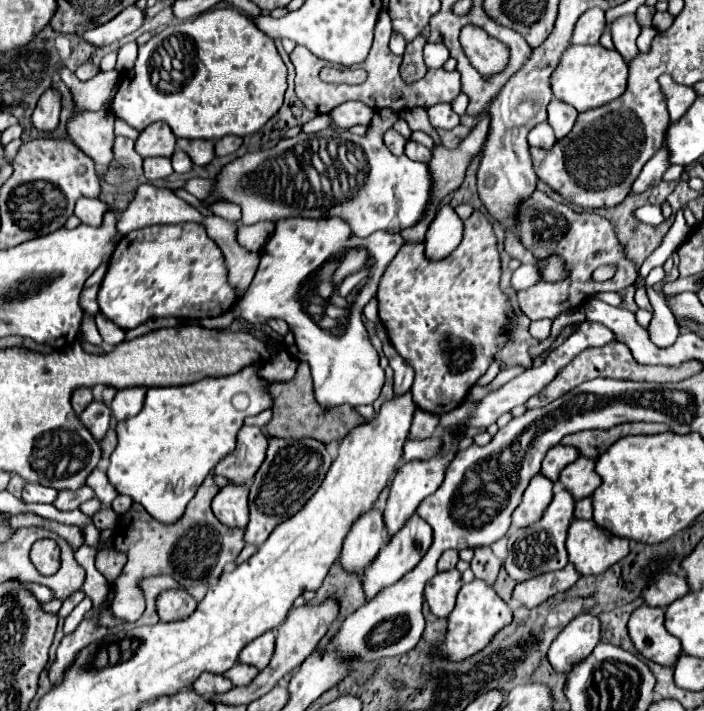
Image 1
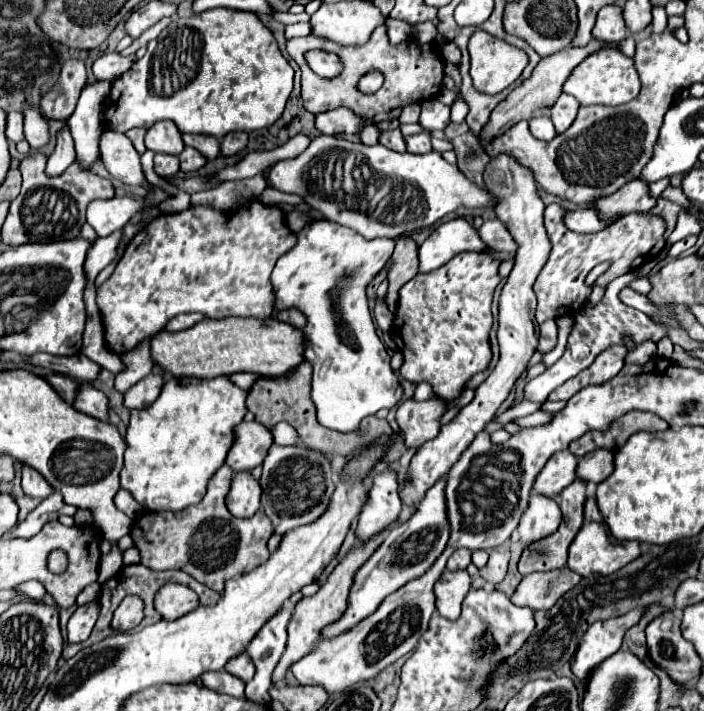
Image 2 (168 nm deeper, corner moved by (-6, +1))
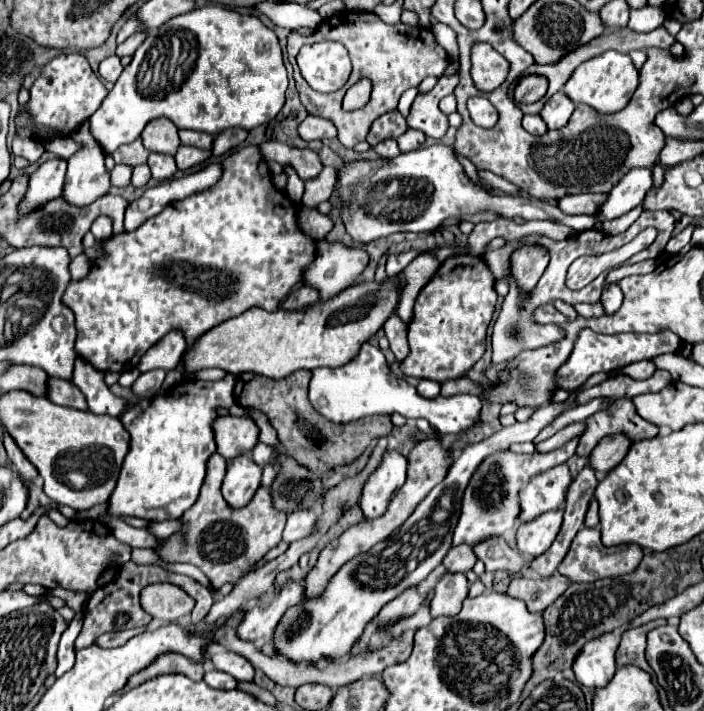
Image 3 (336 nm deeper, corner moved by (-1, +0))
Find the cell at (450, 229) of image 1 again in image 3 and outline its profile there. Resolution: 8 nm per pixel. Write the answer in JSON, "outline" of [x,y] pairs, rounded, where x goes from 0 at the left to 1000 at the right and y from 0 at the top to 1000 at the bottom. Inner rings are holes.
{"outline":[[[615,352],[598,354],[592,363],[587,363],[578,377],[572,380],[572,391],[575,391],[575,402],[570,405],[570,422],[564,430],[564,442],[567,447],[578,456],[587,444],[587,422],[592,419],[592,411],[607,399],[607,394],[618,385],[618,380],[624,377],[624,366],[618,360]]]}

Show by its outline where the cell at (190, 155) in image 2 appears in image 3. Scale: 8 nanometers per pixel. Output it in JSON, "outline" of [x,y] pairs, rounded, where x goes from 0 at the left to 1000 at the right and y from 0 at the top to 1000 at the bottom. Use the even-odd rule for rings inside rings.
{"outline":[[[254,205],[249,225],[251,225],[254,239],[268,239],[268,236],[291,228],[297,219],[300,219],[297,211],[286,211],[286,208],[274,208],[274,205]]]}

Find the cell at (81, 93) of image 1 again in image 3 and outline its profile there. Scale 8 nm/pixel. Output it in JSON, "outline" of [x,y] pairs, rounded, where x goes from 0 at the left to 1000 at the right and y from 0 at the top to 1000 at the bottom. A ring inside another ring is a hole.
{"outline":[[[118,172],[101,194],[115,208],[98,222],[89,276],[98,287],[121,290],[158,267],[158,248],[149,233],[146,208],[132,194],[126,172]]]}

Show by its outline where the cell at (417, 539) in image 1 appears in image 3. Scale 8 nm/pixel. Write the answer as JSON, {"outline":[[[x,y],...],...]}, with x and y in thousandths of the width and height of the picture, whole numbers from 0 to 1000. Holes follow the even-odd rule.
{"outline":[[[800,565],[768,571],[754,585],[754,591],[720,599],[697,616],[678,624],[666,624],[661,633],[655,633],[643,644],[629,678],[624,678],[607,695],[607,700],[592,712],[592,717],[553,757],[496,788],[490,799],[484,799],[479,810],[473,810],[467,827],[453,838],[453,844],[430,844],[422,852],[411,855],[411,861],[405,861],[391,889],[393,917],[413,931],[453,931],[459,923],[484,925],[496,920],[499,909],[516,892],[518,880],[538,864],[538,858],[553,844],[564,841],[578,827],[592,824],[598,816],[607,813],[607,807],[615,799],[626,793],[626,788],[641,771],[641,754],[655,714],[655,692],[661,689],[672,658],[678,658],[678,653],[689,641],[695,641],[695,636],[720,633],[729,622],[754,622],[766,610],[766,605],[777,599],[803,574],[805,571]]]}

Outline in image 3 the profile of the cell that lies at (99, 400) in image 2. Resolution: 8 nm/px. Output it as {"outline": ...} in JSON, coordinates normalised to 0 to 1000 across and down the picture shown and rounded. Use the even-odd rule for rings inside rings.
{"outline":[[[70,532],[70,557],[67,560],[84,571],[124,577],[124,563],[121,563],[118,551],[101,534]]]}

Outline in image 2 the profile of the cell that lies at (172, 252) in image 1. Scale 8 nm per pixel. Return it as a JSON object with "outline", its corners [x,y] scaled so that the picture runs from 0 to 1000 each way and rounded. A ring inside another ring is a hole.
{"outline":[[[349,280],[344,288],[338,288],[335,294],[324,297],[324,300],[315,300],[315,297],[307,297],[304,291],[293,291],[293,288],[270,288],[267,294],[256,297],[256,300],[233,300],[233,302],[224,302],[219,305],[207,319],[202,319],[193,333],[182,342],[165,381],[156,387],[153,395],[148,395],[142,404],[139,404],[139,435],[142,435],[142,443],[145,443],[145,460],[148,460],[148,480],[151,480],[151,488],[165,496],[165,499],[176,499],[182,494],[188,494],[199,480],[210,477],[210,474],[219,474],[224,471],[236,454],[256,443],[256,440],[287,440],[298,449],[318,449],[318,446],[386,446],[389,440],[389,404],[384,398],[384,384],[395,367],[395,361],[403,359],[403,353],[412,353],[420,342],[420,328],[415,328],[406,316],[406,300],[392,291],[392,288],[375,288],[369,286],[366,280]]]}

